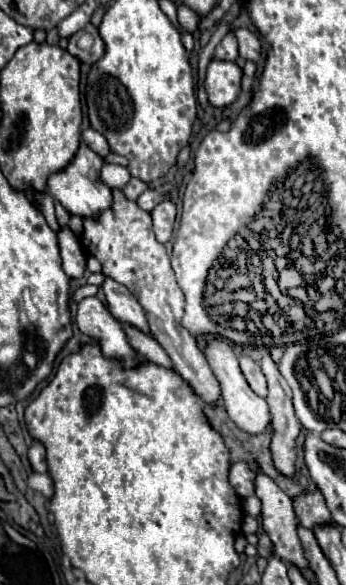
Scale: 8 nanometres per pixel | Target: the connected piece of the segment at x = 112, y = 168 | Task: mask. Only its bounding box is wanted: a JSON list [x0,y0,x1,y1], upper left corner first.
[101,164,131,188]

